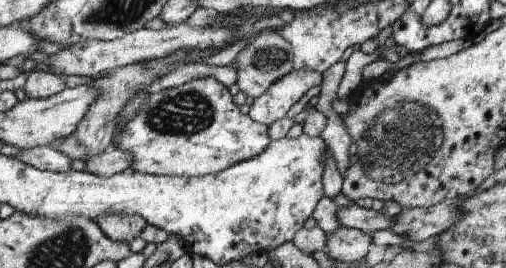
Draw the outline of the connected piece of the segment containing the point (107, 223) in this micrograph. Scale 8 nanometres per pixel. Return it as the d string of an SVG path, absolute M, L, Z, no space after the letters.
M108 214L98 218L97 224L105 236L119 242L129 242L140 236L146 220L139 215Z

